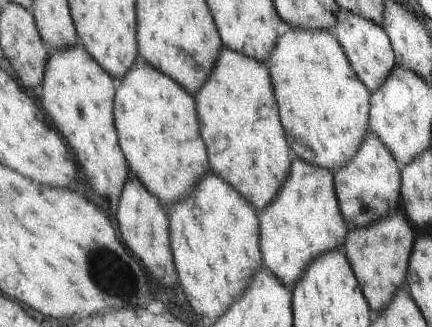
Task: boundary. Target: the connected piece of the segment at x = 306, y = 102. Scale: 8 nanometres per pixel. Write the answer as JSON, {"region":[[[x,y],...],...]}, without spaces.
{"region":[[[284,26],[277,47],[266,64],[270,68],[283,127],[294,156],[334,173],[345,169],[369,137],[372,93],[351,65],[337,36],[322,29],[313,31]]]}

